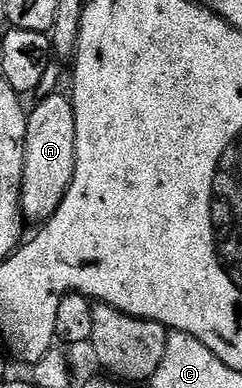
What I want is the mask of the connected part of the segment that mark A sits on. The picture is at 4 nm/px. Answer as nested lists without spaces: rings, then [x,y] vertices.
[[[51,94],[37,101],[39,104],[29,109],[26,117],[26,157],[24,158],[24,174],[22,175],[22,214],[27,221],[45,222],[56,214],[68,186],[72,182],[72,174],[76,170],[76,114],[71,97]]]

